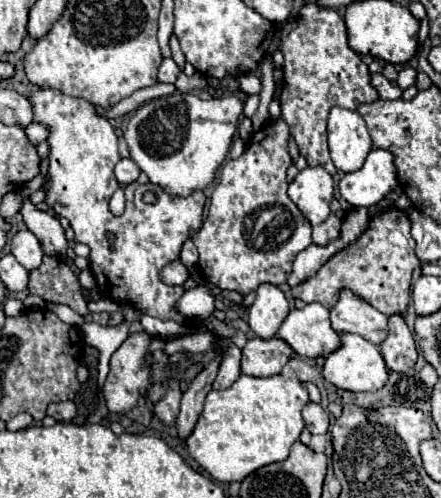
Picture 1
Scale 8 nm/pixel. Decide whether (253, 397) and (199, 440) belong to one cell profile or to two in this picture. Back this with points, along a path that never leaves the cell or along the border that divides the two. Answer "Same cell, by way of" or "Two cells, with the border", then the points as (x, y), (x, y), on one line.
Same cell, by way of (230, 411)

